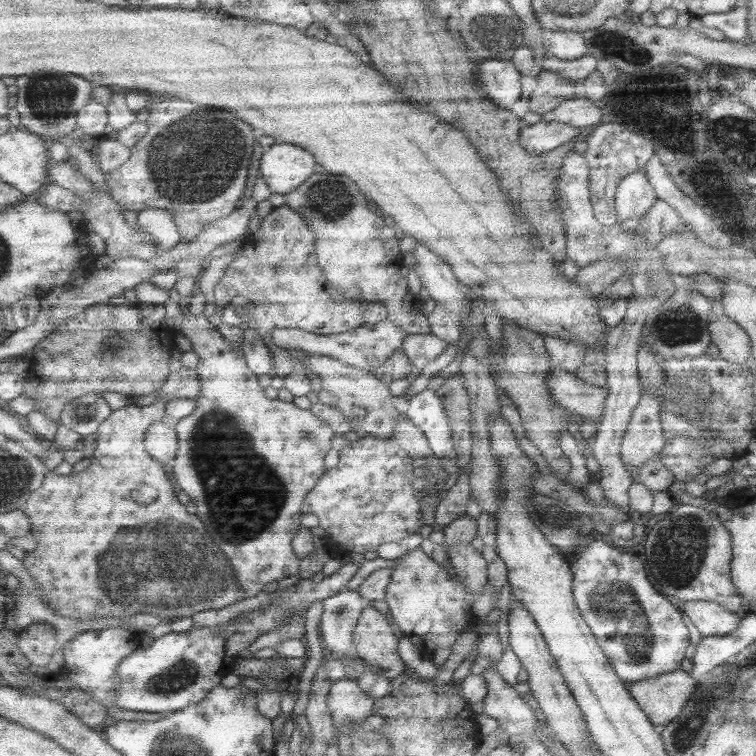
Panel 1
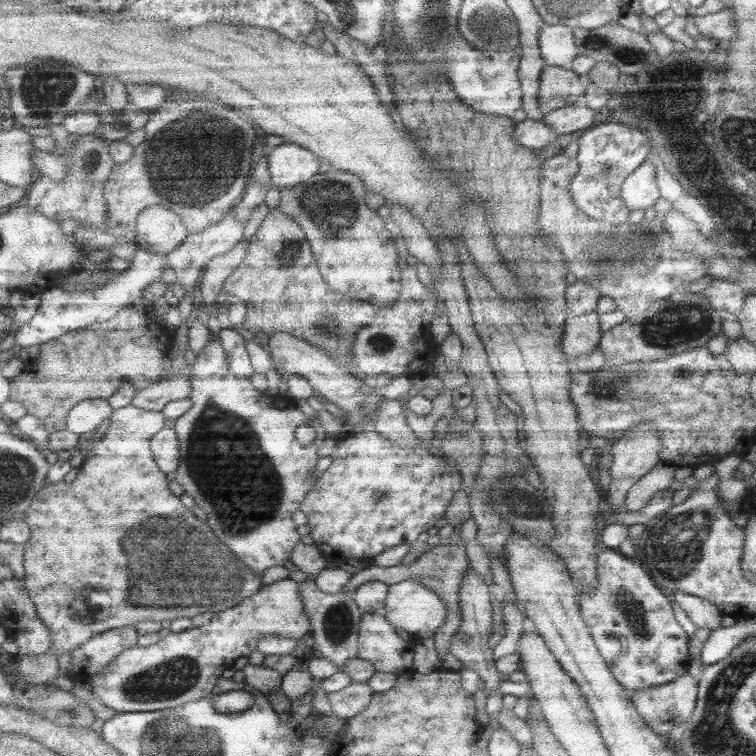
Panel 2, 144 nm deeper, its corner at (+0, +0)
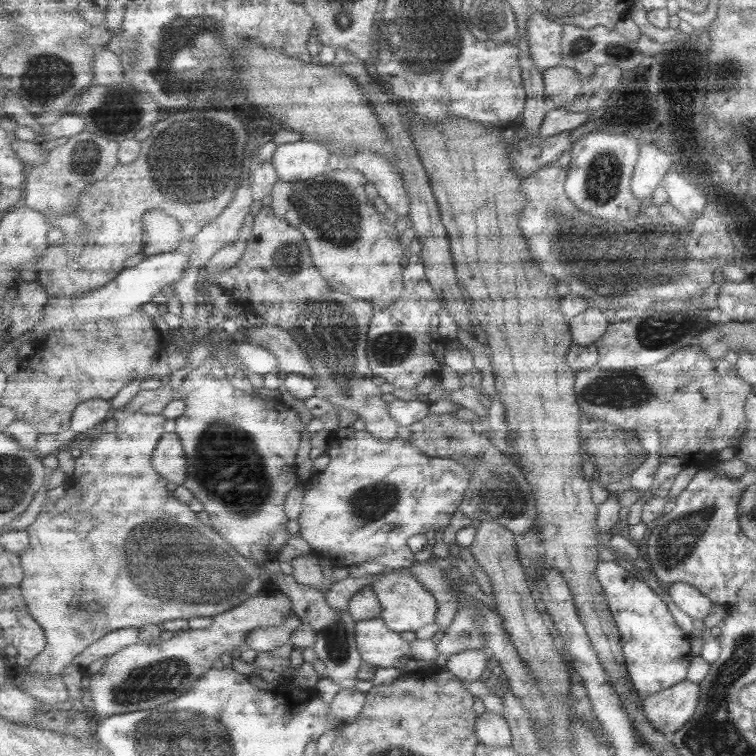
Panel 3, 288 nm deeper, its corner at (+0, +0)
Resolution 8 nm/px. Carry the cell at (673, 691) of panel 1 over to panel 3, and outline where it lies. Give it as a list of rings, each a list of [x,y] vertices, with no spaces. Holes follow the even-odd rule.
[[[687,680],[673,686],[671,690],[663,690],[659,694],[649,696],[645,700],[645,712],[659,732],[677,734],[695,718],[701,698],[701,684]]]

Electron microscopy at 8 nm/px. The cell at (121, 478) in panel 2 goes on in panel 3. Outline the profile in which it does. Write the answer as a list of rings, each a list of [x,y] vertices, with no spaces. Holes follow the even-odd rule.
[[[115,410],[111,414],[111,418],[115,420],[115,432],[111,432],[111,434],[99,434],[99,432],[93,434],[91,448],[77,460],[77,470],[73,474],[71,486],[67,488],[67,494],[57,502],[47,502],[47,506],[43,508],[39,518],[27,528],[29,534],[31,534],[31,546],[21,554],[21,566],[25,568],[25,580],[21,584],[21,590],[23,590],[23,596],[27,600],[29,614],[33,614],[33,618],[45,628],[47,648],[25,670],[29,670],[33,674],[39,674],[43,678],[63,674],[71,664],[75,664],[75,658],[79,658],[79,654],[83,654],[89,646],[93,646],[105,634],[111,634],[115,630],[143,628],[143,626],[149,626],[149,624],[161,626],[165,622],[175,622],[175,620],[181,620],[181,618],[183,620],[205,618],[205,616],[207,618],[217,618],[217,614],[233,612],[237,606],[241,606],[249,598],[259,596],[261,594],[261,584],[265,580],[263,570],[257,564],[243,558],[235,548],[231,548],[231,544],[227,544],[227,540],[223,540],[223,536],[213,526],[203,526],[199,522],[197,512],[193,512],[183,500],[175,498],[175,492],[171,492],[167,488],[169,482],[165,478],[161,478],[159,472],[153,468],[155,466],[155,450],[159,450],[159,442],[163,442],[163,436],[165,436],[167,416],[153,416],[153,414],[139,414],[139,412],[135,414],[135,412]]]

